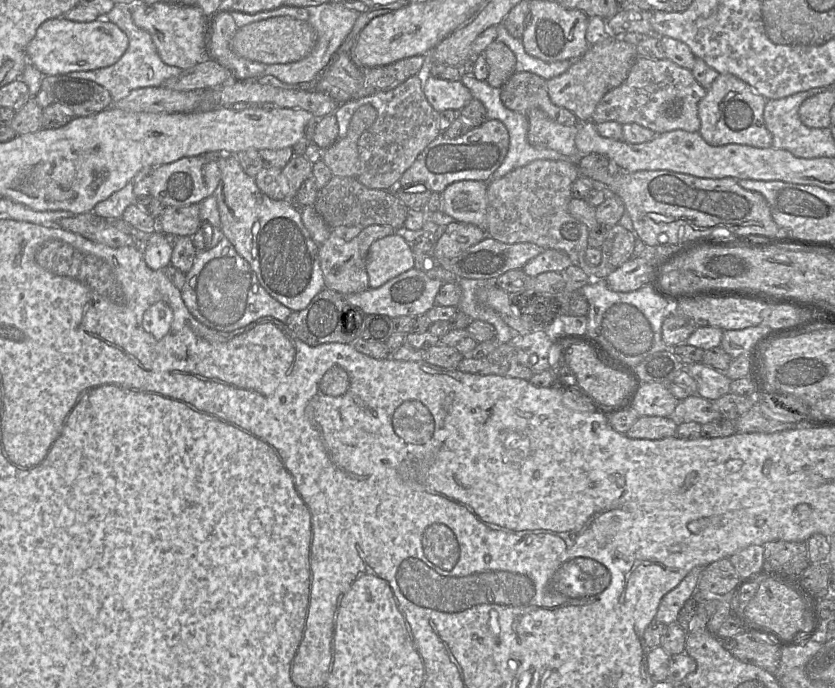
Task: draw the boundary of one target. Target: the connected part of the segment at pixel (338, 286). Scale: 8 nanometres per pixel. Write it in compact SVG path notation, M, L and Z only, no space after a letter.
M370 225L351 240L344 240L331 233L327 240L319 246L319 266L325 281L325 287L343 295L363 292L369 289L366 269L366 258L371 244L383 237L395 234L389 225Z

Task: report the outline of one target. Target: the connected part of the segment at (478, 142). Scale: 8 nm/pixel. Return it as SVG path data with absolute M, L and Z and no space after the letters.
M487 120L482 125L471 128L466 134L454 139L444 137L442 132L403 173L399 185L404 187L415 182L424 182L432 192L442 193L450 184L462 180L489 182L493 173L503 163L509 145L509 132L499 120Z

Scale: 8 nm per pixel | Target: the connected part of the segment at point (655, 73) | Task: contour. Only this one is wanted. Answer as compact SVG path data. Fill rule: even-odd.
M638 57L625 81L607 92L592 115L595 124L616 121L621 124L636 123L656 134L682 129L699 132L698 103L706 90L694 78L691 70L672 60Z

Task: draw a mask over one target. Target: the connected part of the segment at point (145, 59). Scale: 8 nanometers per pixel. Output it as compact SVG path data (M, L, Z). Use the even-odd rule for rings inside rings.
M116 4L105 18L116 24L128 37L128 48L113 65L89 71L70 72L70 78L93 81L107 89L114 102L129 95L130 92L147 87L160 87L166 80L178 76L182 69L165 64L160 58L150 34L138 27L131 13L131 6Z

